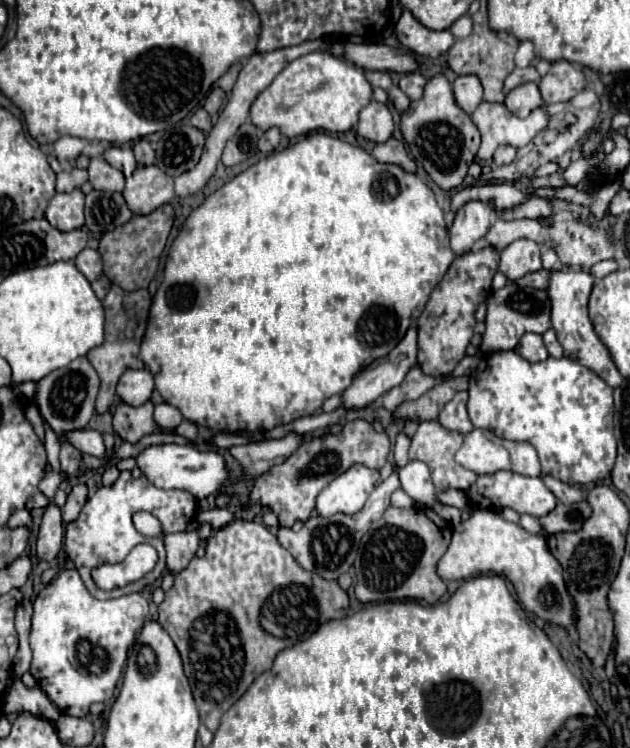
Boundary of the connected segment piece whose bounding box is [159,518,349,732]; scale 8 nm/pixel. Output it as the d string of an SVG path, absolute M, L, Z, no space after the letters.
M237 518L213 530L207 538L205 556L195 556L189 566L175 576L173 588L165 592L165 600L159 604L159 624L181 654L201 722L215 732L221 716L245 694L259 674L271 668L275 652L307 640L327 620L345 618L347 608L349 596L335 580L329 582L315 572L303 570L263 524Z

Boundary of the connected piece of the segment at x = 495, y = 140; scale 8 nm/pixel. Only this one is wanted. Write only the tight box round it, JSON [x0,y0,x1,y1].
[471,102,549,160]

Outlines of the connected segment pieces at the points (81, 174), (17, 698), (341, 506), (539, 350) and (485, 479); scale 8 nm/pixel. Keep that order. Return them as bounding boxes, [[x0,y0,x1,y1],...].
[[57,168,87,192],[3,680,59,720],[317,464,379,516],[515,332,549,362],[467,472,557,516]]

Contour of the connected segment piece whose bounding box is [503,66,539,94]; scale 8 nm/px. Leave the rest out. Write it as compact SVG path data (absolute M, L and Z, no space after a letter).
M529 66L529 68L515 68L515 70L507 76L507 80L503 82L503 92L507 94L507 92L511 92L513 88L517 88L519 84L537 82L537 80L539 80L539 74L537 74L537 70L535 70L533 66Z

